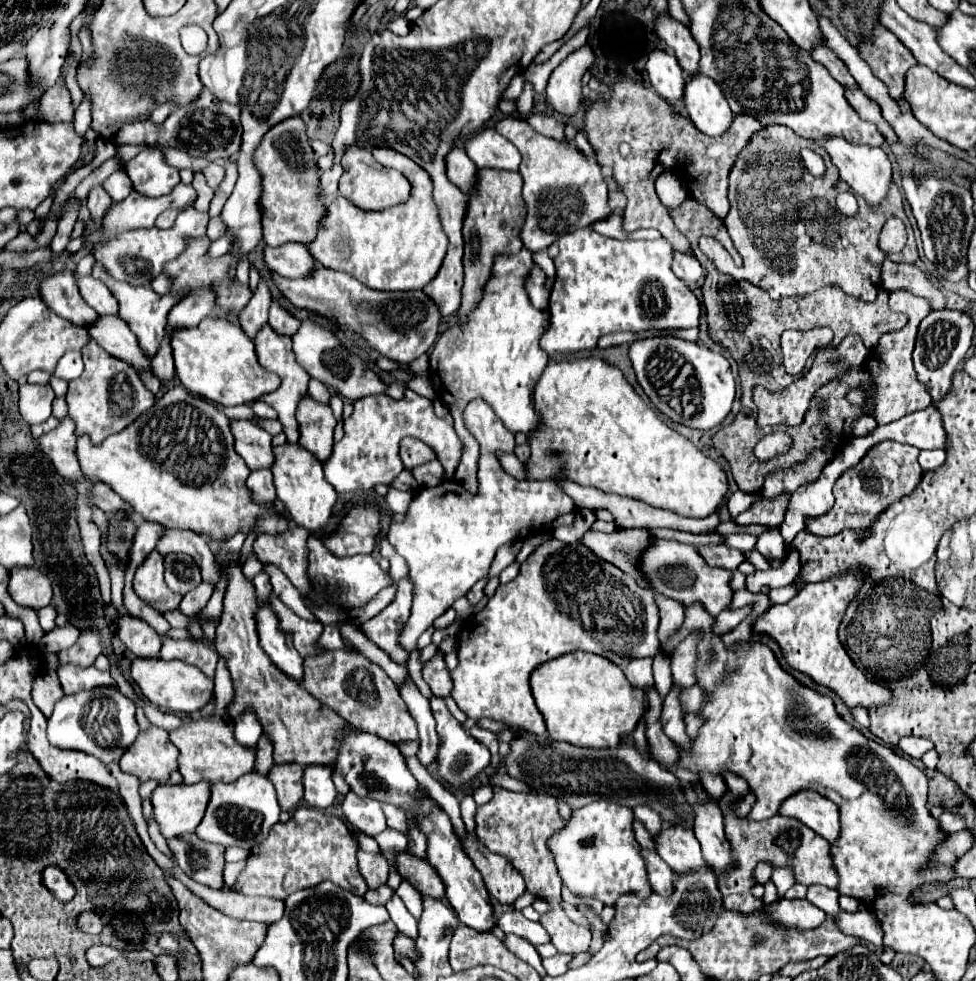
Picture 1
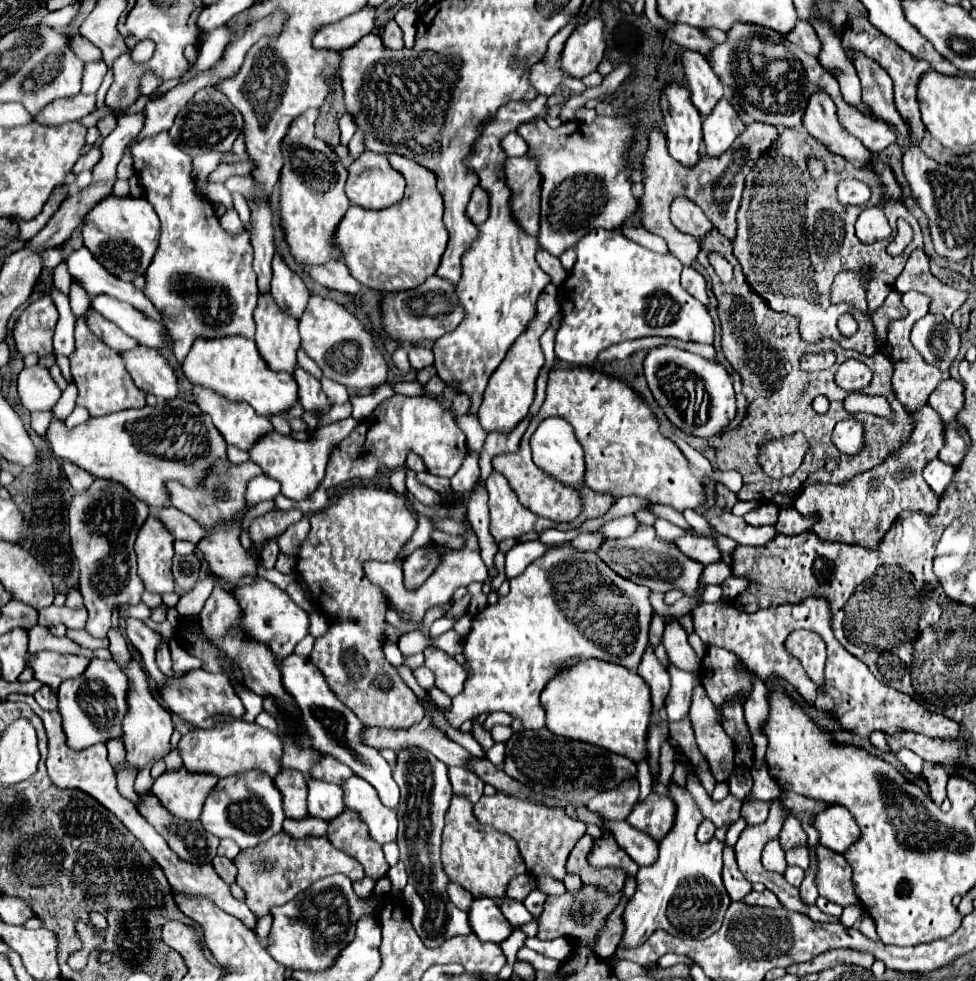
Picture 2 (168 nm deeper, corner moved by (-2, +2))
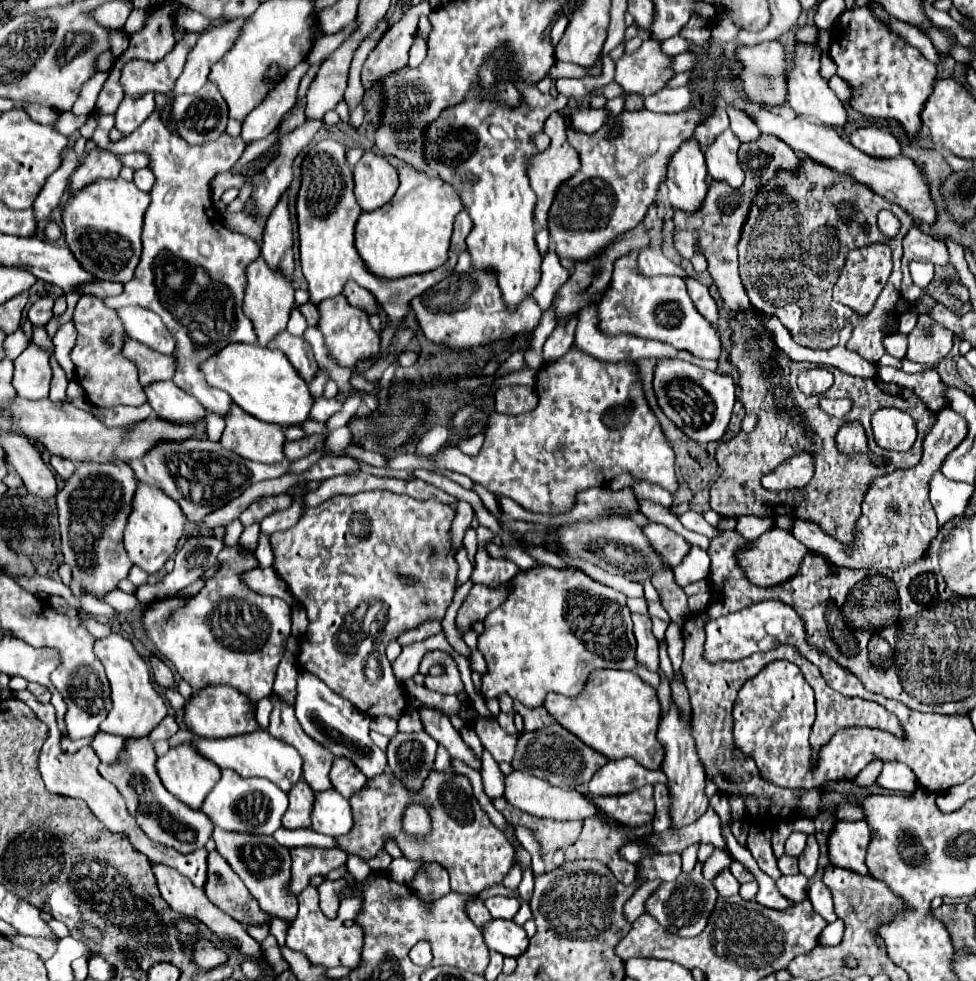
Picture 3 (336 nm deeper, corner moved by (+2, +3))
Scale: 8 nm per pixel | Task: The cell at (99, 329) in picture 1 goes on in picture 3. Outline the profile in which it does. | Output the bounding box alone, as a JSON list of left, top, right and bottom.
[144,382,206,422]

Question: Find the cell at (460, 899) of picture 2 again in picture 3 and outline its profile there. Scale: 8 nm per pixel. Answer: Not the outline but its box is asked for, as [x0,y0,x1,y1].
[466,898,492,928]

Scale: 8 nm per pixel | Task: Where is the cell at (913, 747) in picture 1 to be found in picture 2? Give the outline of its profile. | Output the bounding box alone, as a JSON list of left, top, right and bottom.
[894,749,924,777]

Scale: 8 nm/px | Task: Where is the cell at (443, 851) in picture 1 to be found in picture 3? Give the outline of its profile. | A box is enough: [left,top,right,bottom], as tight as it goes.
[482,920,528,956]

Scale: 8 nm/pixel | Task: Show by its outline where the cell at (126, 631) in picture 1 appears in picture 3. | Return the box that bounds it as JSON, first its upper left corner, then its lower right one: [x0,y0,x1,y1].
[150,656,176,688]

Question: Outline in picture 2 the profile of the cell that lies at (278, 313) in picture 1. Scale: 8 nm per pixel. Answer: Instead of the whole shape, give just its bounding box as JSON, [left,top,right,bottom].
[272,253,308,319]

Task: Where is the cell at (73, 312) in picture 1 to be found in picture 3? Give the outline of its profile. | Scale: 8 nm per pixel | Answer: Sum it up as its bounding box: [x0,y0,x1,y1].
[122,336,174,386]

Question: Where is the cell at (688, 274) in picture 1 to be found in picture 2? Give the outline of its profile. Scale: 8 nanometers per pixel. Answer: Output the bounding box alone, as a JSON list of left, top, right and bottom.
[682,267,710,307]

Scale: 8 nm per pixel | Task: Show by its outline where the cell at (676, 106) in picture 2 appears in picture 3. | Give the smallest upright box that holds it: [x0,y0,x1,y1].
[668,138,706,212]

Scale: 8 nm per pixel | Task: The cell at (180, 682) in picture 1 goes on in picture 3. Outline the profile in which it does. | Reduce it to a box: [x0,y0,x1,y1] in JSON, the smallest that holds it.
[182,686,260,738]

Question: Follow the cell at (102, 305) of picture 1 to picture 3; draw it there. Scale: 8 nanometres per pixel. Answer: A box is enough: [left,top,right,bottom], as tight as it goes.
[116,306,176,354]

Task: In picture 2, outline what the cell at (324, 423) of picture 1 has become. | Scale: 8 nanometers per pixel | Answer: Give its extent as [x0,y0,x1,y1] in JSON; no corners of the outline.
[294,363,330,411]

